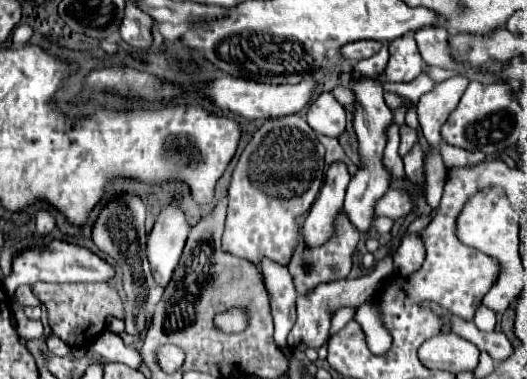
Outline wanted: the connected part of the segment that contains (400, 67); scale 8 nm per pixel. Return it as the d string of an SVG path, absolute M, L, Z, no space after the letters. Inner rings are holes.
M400 36L390 44L390 60L384 78L390 82L412 82L422 72L422 56L412 36Z

